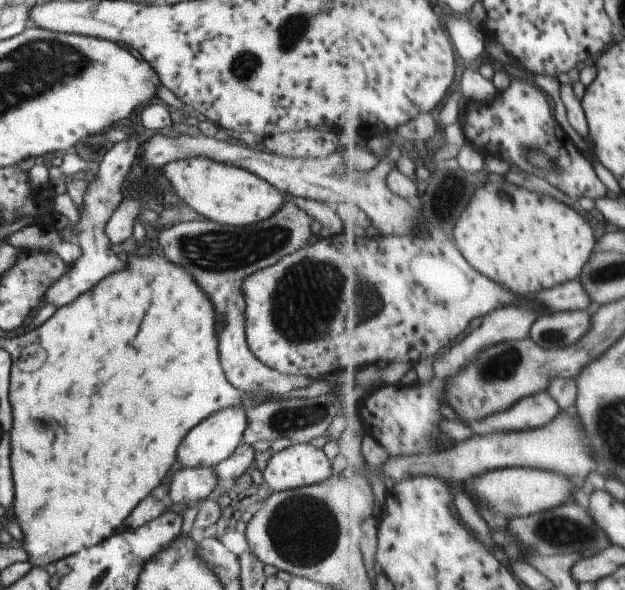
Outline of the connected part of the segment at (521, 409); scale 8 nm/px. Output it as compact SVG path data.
M541 392L521 400L517 406L513 406L503 414L469 422L469 427L478 435L507 432L507 430L531 430L549 424L559 414L559 410L561 408L557 400L549 392Z

